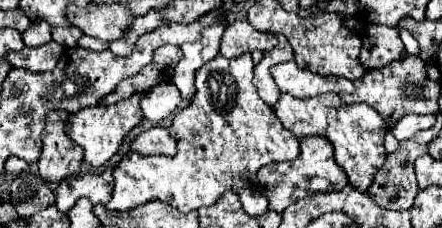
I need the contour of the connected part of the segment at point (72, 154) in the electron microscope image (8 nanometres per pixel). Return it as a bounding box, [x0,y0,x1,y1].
[39,112,83,182]

